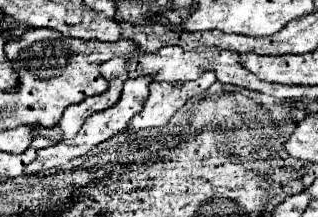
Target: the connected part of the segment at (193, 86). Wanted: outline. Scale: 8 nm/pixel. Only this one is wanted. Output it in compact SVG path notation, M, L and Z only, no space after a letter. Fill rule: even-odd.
M204 71L198 79L194 81L174 81L174 83L150 83L150 95L138 115L130 121L134 125L134 131L146 129L146 127L160 127L166 125L168 119L178 111L190 97L206 91L212 83L216 81L214 71Z

